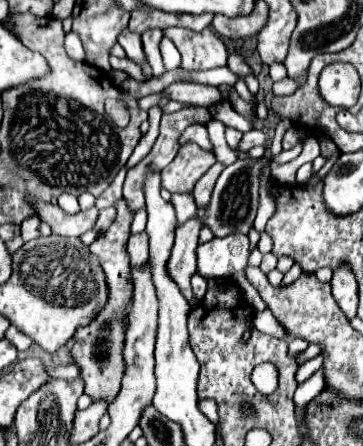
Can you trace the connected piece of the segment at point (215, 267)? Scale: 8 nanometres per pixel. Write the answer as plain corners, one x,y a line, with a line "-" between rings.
233,233
223,239
215,237
209,243
197,247
197,273
207,279
234,277
246,303
254,311
263,311
265,303
245,275
249,254
247,235

